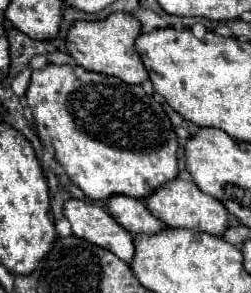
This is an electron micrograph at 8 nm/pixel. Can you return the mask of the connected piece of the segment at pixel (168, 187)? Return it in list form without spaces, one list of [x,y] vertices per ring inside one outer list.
[[[181,175],[175,177],[173,181],[167,181],[159,189],[155,189],[143,201],[145,201],[147,209],[155,217],[161,217],[161,221],[165,221],[165,225],[169,225],[169,227],[183,227],[183,229],[203,231],[209,235],[223,235],[223,231],[229,225],[227,223],[227,215],[229,215],[227,209],[211,195],[205,195],[203,191],[199,191],[199,187],[191,179],[181,177]]]

